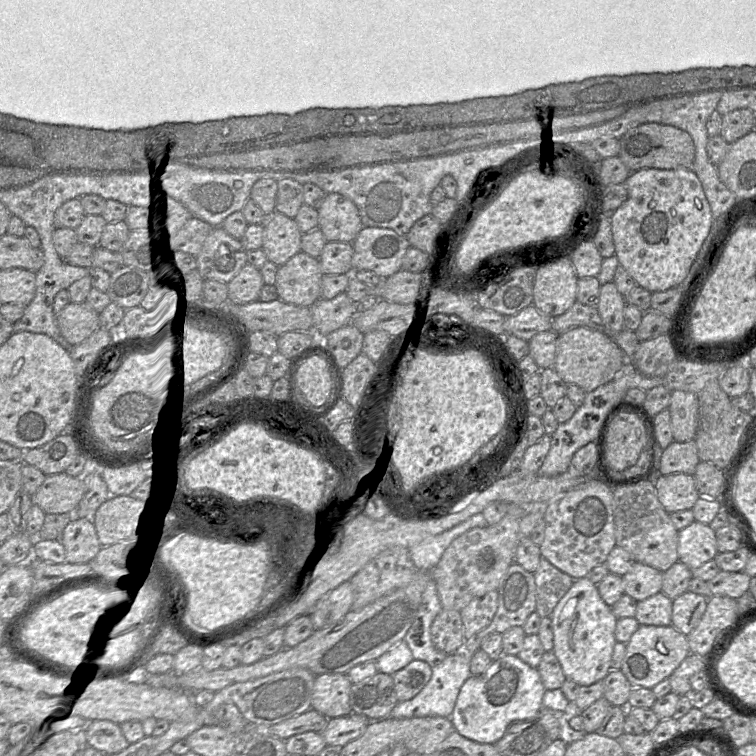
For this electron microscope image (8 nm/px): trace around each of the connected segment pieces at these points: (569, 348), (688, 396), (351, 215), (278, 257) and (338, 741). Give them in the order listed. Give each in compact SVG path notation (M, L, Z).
M573 327L558 334L553 369L568 384L579 386L585 393L611 381L622 368L626 358L613 338L586 327Z
M672 391L668 410L675 442L693 440L699 423L699 401L694 393Z
M329 193L318 211L318 228L327 242L352 243L363 228L359 211L349 198Z
M274 211L267 215L263 225L263 245L269 261L278 267L301 250L300 231L294 218Z
M351 713L348 716L329 719L321 734L327 746L340 749L360 737L368 725L365 716Z

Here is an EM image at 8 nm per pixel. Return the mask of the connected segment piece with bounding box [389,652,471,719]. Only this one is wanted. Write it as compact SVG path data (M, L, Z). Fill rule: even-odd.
M454 652L432 668L431 678L424 688L412 699L398 702L392 709L390 718L405 719L413 717L441 716L451 717L459 691L464 682L471 676L470 659Z

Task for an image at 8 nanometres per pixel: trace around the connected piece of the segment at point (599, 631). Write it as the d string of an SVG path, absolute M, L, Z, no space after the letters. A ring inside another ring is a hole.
M587 577L574 580L549 616L553 631L553 653L566 678L580 686L603 680L610 671L617 617L601 598L597 585Z

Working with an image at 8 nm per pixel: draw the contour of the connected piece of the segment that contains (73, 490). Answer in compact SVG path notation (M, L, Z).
M61 472L46 475L42 485L31 495L31 499L45 514L75 513L84 494L82 477Z

